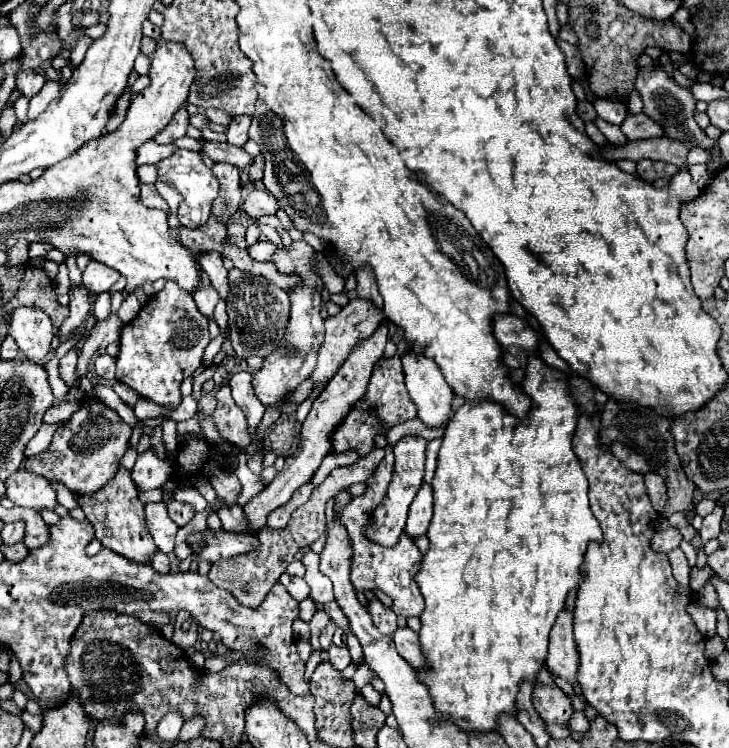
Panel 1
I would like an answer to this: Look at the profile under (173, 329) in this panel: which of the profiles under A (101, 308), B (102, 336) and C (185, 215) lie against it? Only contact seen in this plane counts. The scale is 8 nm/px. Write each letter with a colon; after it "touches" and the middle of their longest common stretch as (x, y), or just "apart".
A: apart
B: touches (121, 331)
C: apart

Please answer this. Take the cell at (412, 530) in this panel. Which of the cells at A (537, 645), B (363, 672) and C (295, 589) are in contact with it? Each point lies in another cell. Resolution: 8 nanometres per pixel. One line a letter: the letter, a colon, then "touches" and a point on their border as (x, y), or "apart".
A: touches (432, 508)
B: apart
C: apart

